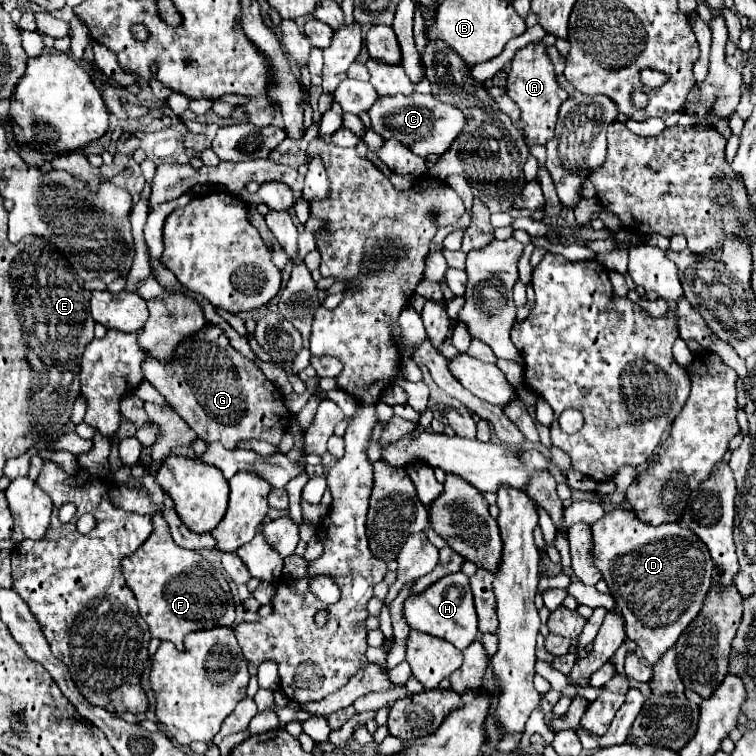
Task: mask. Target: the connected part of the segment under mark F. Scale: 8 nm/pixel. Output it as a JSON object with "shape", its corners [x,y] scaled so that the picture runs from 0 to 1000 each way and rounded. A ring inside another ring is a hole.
{"shape":[[[204,680],[204,706],[169,738],[161,741],[167,772],[183,794],[188,817],[198,839],[212,847],[225,847],[241,860],[246,839],[283,828],[310,825],[310,796],[291,741],[272,741],[265,730],[238,725],[222,701],[214,680]],[[270,754],[270,757],[262,757]]]}

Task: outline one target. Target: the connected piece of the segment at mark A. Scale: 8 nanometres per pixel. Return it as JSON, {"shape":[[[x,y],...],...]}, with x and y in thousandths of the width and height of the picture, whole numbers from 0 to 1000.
{"shape":[[[698,58],[693,63],[688,63],[683,69],[683,74],[677,77],[677,90],[672,98],[672,111],[669,111],[669,124],[685,138],[688,148],[690,148],[690,175],[693,175],[693,185],[701,193],[709,190],[722,190],[725,185],[733,183],[733,167],[735,167],[735,156],[738,156],[738,146],[741,138],[751,130],[751,122],[743,119],[735,111],[735,98],[733,98],[733,87],[722,71],[722,61],[720,58]]]}

